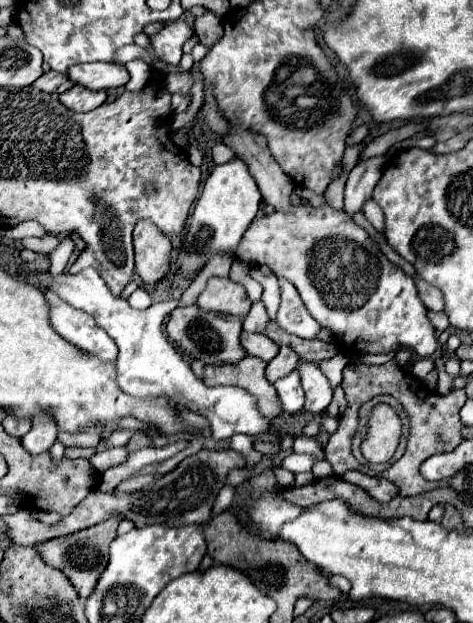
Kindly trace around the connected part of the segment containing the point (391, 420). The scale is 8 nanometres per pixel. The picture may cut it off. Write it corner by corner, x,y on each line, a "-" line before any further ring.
377,405
369,417
369,433
363,439
363,457
371,463
385,463
393,457
401,439
401,417
391,405

